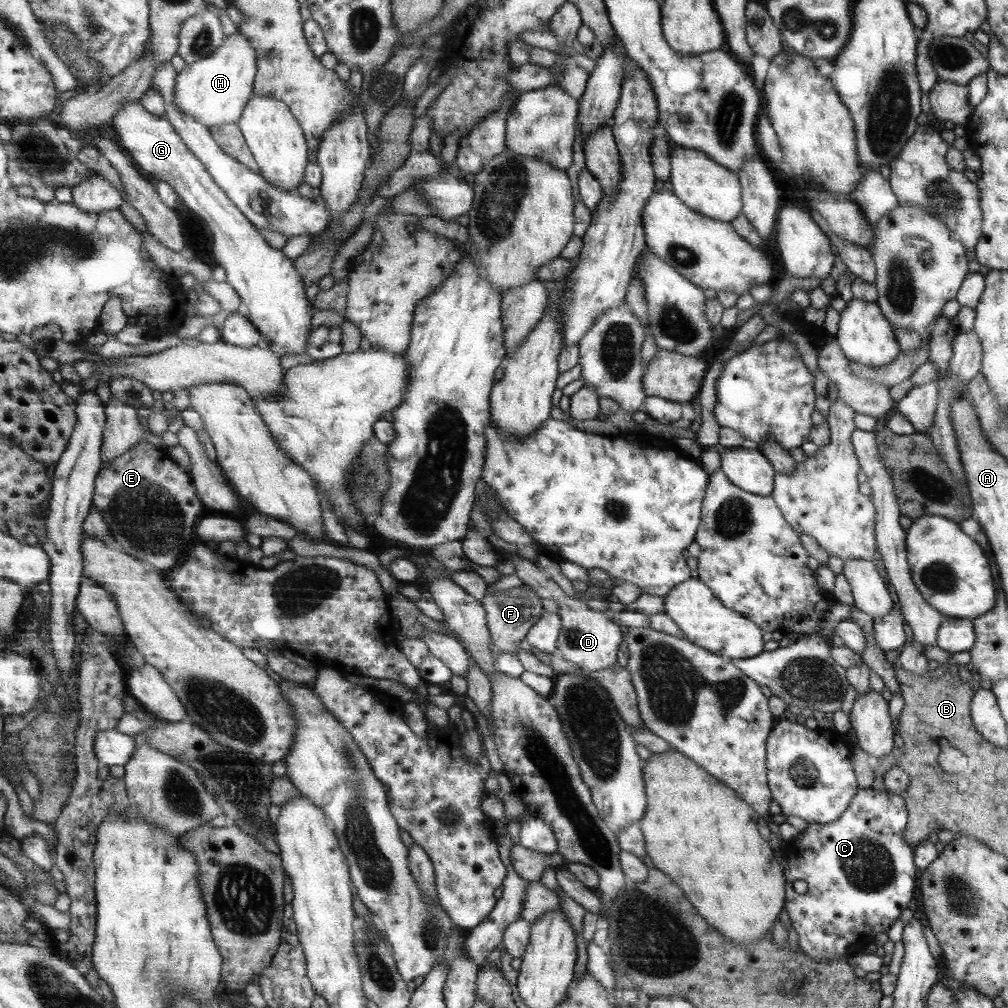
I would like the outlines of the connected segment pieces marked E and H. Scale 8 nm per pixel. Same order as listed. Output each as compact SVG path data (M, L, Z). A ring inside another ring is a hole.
M146 440L136 444L131 451L115 459L113 463L103 464L101 475L96 480L93 504L109 524L115 545L161 572L171 571L176 567L193 544L199 541L196 530L205 518L203 514L206 507L199 497L191 473L177 466L166 450Z
M235 32L225 38L223 46L212 56L193 64L185 63L185 67L176 78L176 105L187 117L193 117L211 130L223 125L238 125L243 119L245 108L255 94L257 71L257 49L253 48L253 42L249 41L249 37Z

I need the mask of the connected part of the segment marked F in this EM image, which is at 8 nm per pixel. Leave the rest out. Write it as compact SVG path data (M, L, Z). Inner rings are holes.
M487 586L485 595L480 600L481 606L484 608L487 628L489 629L490 642L493 643L495 648L499 648L501 652L516 655L519 647L518 642L521 642L526 637L528 630L535 624L535 621L542 613L541 600L533 593L533 590L523 589L522 586L517 588L511 588L505 591L497 591L493 589L493 586Z

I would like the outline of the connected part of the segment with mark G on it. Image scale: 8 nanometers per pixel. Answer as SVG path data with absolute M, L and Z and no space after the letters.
M131 101L119 108L117 116L109 126L113 128L118 143L134 160L134 164L148 172L155 174L161 181L168 182L175 192L180 196L184 204L195 212L199 218L205 220L208 228L213 232L213 255L215 261L226 272L226 280L240 294L243 309L249 315L250 321L262 332L265 343L276 344L285 348L285 352L290 354L290 362L300 363L306 361L309 335L312 334L311 317L315 309L313 304L309 307L307 294L305 294L305 283L295 267L296 262L289 259L283 249L272 248L267 244L267 238L263 237L248 216L241 212L241 209L229 198L229 195L216 183L208 168L193 154L192 149L181 138L172 122L165 117L153 116L144 108L144 104L139 101Z

